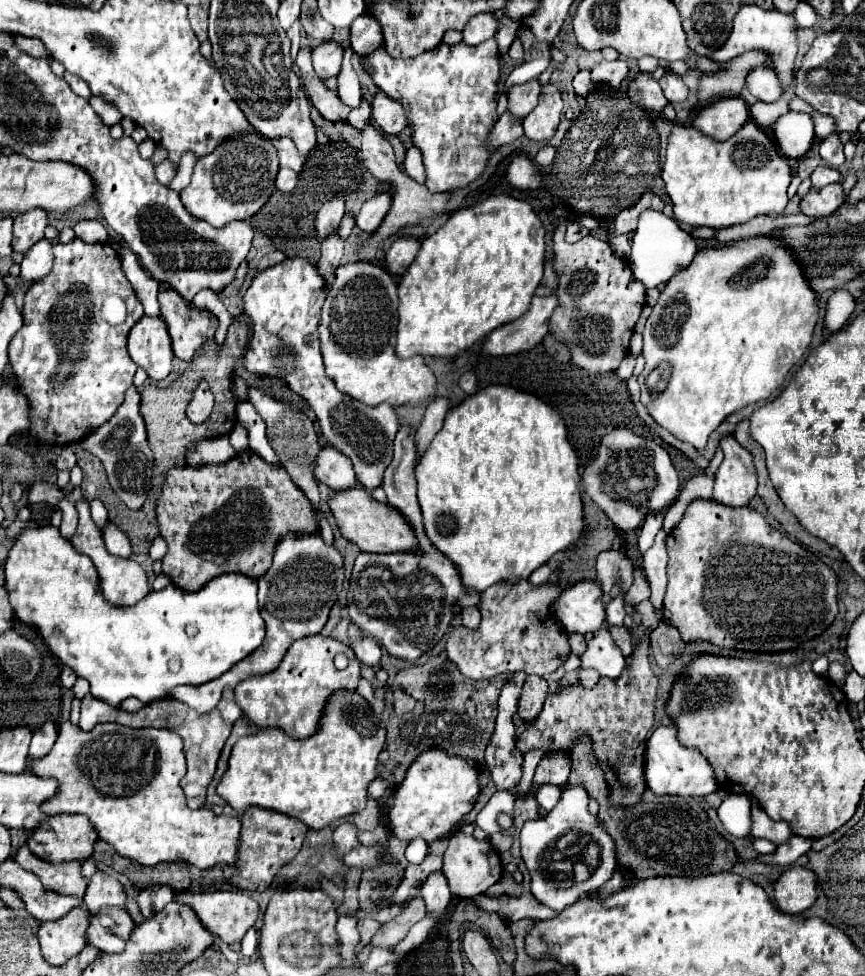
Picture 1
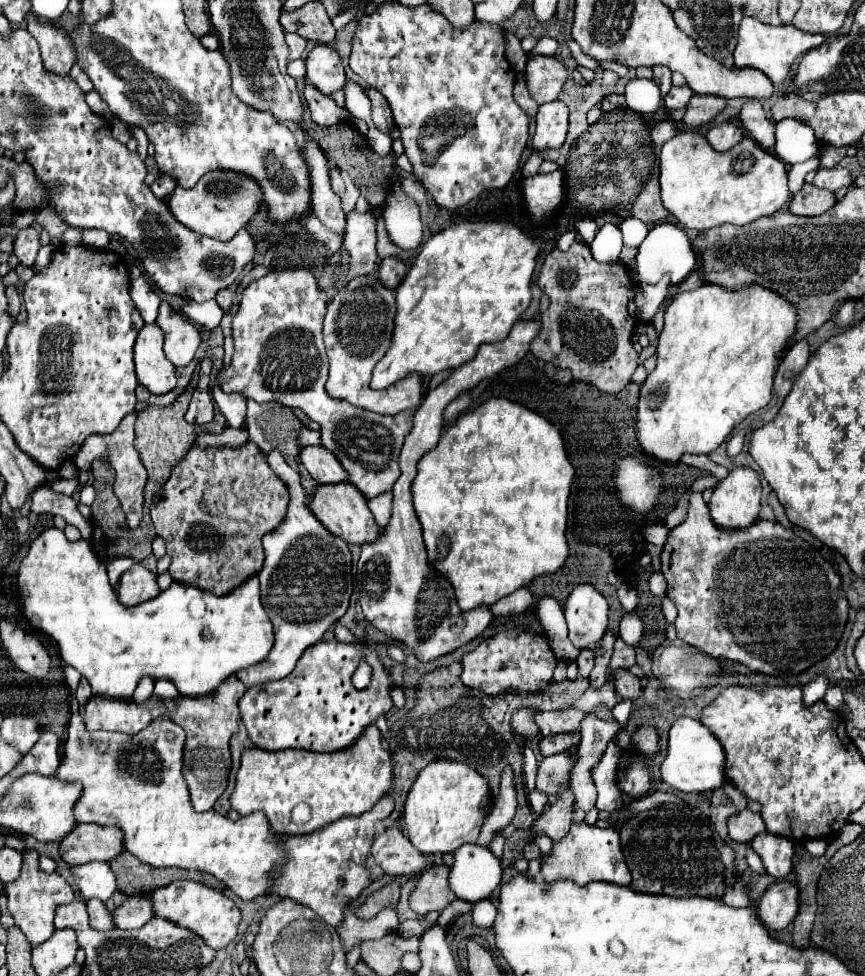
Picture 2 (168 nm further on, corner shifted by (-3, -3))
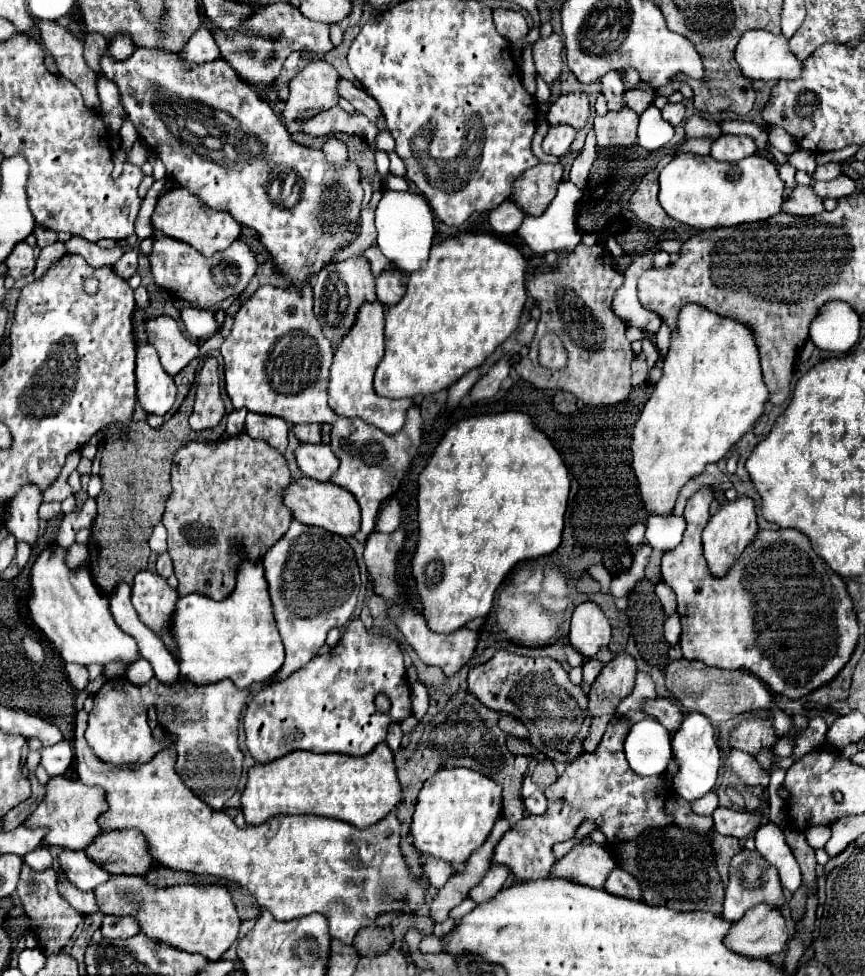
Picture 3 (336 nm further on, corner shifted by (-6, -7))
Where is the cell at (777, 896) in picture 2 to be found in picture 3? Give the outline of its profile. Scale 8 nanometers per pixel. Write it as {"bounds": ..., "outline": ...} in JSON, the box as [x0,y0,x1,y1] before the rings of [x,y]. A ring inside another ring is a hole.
{"bounds":[723,903,787,959],"outline":[[[761,903],[731,925],[723,943],[727,949],[749,959],[767,959],[769,955],[781,953],[787,939],[787,927],[781,911]]]}

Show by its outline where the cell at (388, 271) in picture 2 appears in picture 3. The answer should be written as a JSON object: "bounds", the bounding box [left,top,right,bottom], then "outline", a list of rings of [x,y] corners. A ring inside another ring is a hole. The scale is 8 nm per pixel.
{"bounds":[377,269,407,307],"outline":[[[387,269],[377,277],[377,299],[385,307],[391,307],[399,303],[399,299],[405,295],[407,275],[399,269]]]}

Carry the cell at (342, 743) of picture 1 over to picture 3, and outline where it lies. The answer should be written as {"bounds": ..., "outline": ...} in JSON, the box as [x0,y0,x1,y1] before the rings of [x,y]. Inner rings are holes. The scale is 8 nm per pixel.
{"bounds":[241,743,401,829],"outline":[[[381,743],[365,757],[293,751],[267,765],[253,765],[249,769],[247,787],[241,795],[247,825],[261,825],[275,815],[321,815],[365,829],[381,821],[399,801],[401,785],[387,743]]]}

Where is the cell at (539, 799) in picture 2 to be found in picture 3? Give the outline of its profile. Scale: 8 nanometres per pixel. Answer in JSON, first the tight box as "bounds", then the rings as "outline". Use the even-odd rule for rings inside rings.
{"bounds":[525,791,547,815],"outline":[[[535,791],[531,797],[527,797],[527,799],[525,799],[525,809],[527,809],[529,813],[535,813],[535,815],[543,813],[543,811],[547,809],[547,799],[545,799],[543,791]]]}

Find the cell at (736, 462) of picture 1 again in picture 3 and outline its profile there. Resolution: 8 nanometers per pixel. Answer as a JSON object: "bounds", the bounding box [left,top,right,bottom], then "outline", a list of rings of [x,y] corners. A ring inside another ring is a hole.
{"bounds":[703,497,757,577],"outline":[[[737,497],[735,501],[725,503],[709,521],[703,531],[703,555],[713,577],[723,577],[733,567],[735,559],[741,557],[745,547],[757,535],[757,517],[755,517],[755,503],[749,497]]]}

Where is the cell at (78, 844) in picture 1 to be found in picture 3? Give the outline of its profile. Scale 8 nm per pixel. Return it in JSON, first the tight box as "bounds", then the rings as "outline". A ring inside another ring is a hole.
{"bounds":[87,829,155,875],"outline":[[[135,829],[103,831],[87,847],[87,855],[113,875],[147,875],[155,865],[143,833]]]}

